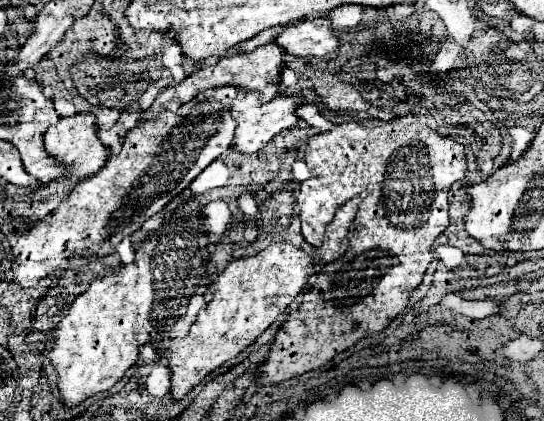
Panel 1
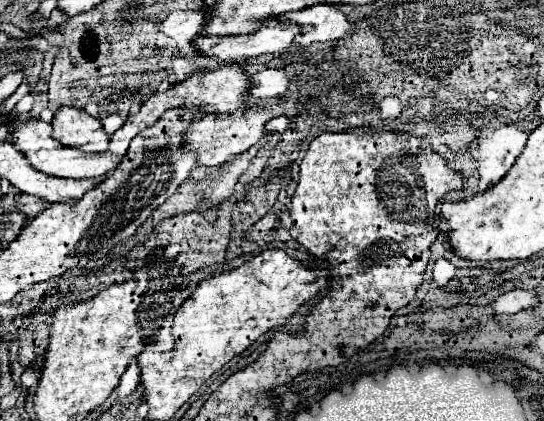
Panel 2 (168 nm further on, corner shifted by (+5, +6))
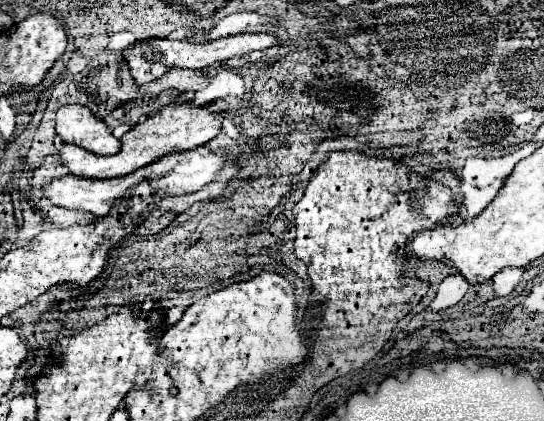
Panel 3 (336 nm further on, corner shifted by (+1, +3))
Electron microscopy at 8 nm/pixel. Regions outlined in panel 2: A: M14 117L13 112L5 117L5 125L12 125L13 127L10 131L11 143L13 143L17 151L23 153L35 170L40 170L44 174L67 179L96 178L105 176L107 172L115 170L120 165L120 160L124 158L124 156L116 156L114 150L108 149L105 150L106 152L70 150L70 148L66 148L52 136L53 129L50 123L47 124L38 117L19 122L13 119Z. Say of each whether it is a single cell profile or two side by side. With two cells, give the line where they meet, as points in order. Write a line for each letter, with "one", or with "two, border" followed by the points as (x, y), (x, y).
A: one

